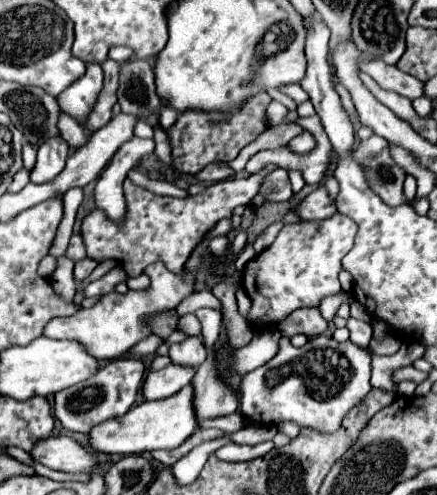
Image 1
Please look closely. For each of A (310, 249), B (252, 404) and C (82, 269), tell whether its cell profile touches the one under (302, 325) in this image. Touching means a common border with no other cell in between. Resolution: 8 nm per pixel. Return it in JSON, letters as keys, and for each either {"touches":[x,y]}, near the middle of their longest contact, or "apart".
{"A":{"touches":[294,310]},"B":{"touches":[318,334]},"C":"apart"}

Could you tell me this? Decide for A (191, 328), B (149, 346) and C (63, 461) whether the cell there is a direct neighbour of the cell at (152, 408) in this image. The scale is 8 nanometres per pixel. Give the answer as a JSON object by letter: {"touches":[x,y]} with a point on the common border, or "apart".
{"A":"apart","B":"apart","C":{"touches":[90,449]}}

